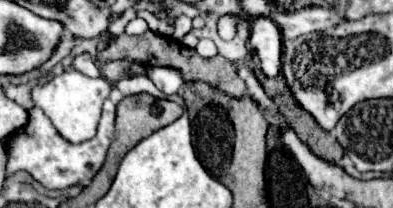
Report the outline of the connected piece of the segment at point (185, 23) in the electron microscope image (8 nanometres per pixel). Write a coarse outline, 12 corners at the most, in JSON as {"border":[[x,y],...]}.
{"border":[[181,16],[175,22],[173,40],[183,42],[183,36],[191,30],[191,18]]}

